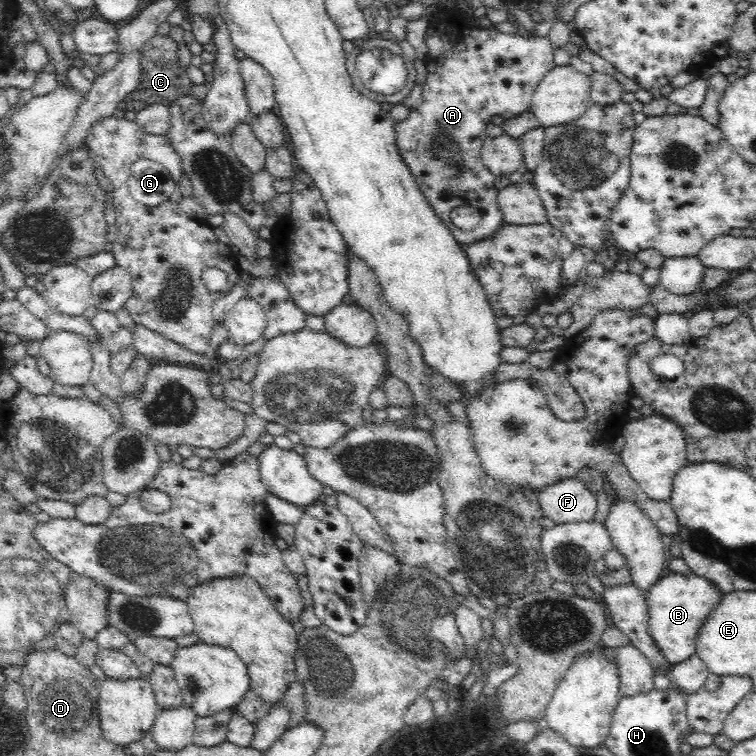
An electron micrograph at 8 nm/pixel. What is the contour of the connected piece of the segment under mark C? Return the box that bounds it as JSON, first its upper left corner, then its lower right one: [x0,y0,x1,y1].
[123,36,192,113]

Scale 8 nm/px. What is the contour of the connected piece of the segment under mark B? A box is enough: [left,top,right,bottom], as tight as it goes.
[645,572,724,666]

